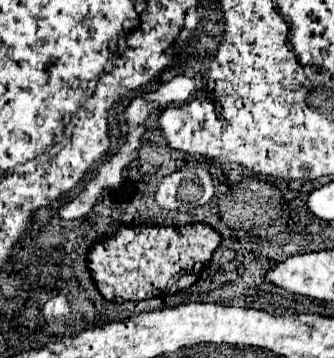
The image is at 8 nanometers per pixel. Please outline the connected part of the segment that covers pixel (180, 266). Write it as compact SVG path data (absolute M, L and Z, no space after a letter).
M189 223L181 227L121 225L115 237L95 241L89 247L87 269L97 291L107 301L143 301L177 293L193 285L219 243L219 233L205 223Z

